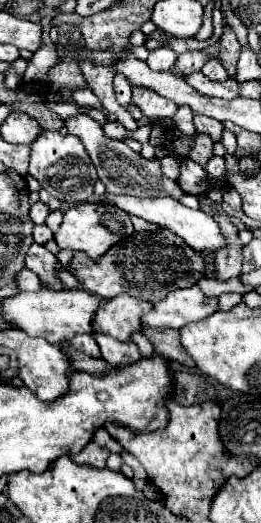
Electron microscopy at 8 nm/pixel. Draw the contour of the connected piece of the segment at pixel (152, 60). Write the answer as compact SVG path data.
M158 48L152 50L146 58L146 64L152 70L170 70L176 62L176 52L172 52L172 48Z

